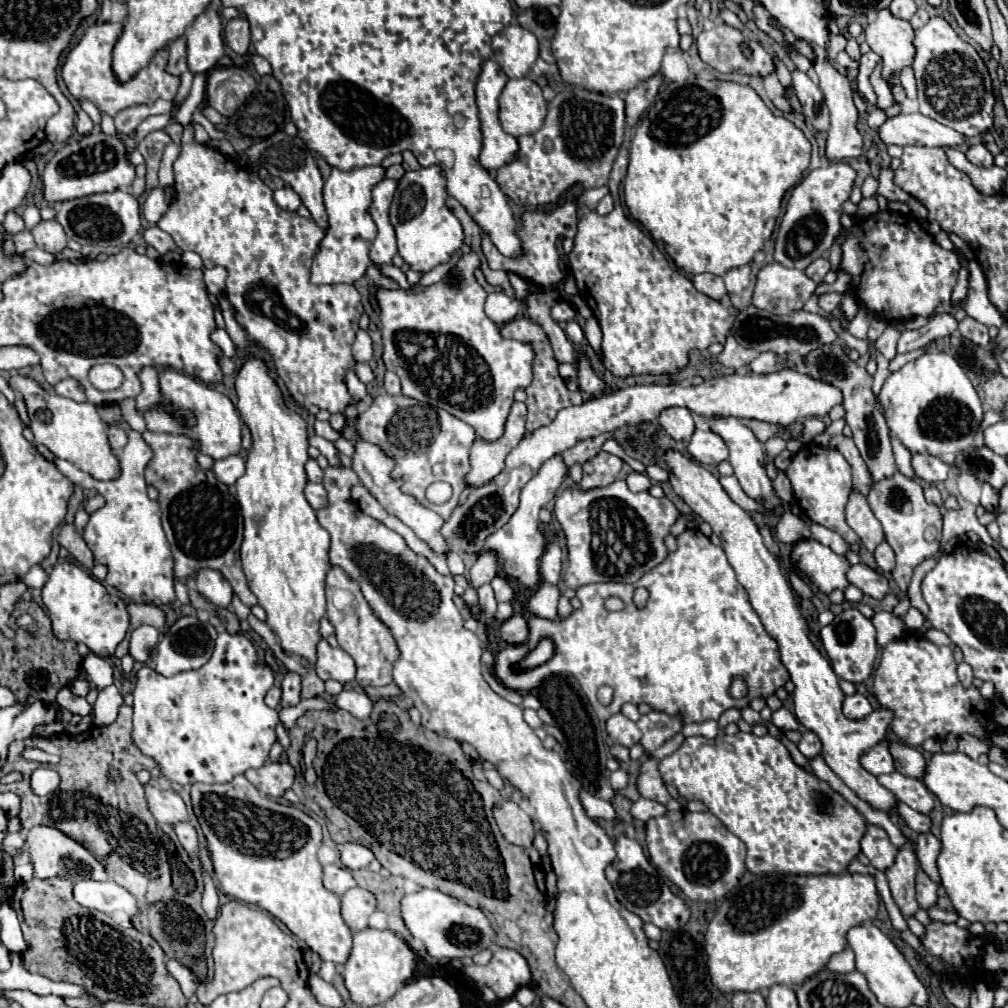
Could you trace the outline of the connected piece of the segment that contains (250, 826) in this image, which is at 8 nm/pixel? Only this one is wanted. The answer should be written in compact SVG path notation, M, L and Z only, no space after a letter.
M236 776L228 784L194 784L192 808L206 838L214 874L224 894L270 912L282 920L296 938L304 940L322 960L344 964L352 948L352 932L342 920L340 898L334 896L334 892L326 892L322 886L322 866L316 858L322 844L320 824L294 806L284 806L268 796L262 796L244 776Z

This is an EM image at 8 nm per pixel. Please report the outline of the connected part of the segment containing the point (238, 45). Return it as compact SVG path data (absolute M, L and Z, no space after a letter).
M234 18L232 22L226 22L224 26L224 40L236 54L246 54L250 46L250 30L248 22L242 18Z

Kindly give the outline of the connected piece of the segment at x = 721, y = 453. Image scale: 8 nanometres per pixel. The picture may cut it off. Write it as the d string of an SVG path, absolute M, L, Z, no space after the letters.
M696 430L688 444L688 452L700 464L720 464L722 460L728 458L728 448L726 448L724 440L710 430L706 430L706 432Z

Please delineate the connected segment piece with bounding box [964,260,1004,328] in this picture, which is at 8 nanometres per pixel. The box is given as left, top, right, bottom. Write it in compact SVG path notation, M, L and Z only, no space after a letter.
M976 260L968 262L970 270L970 282L968 282L968 300L966 300L966 314L986 326L996 326L1000 328L1004 324L1002 314L994 308L994 304L988 300L988 288L986 288L986 278Z

